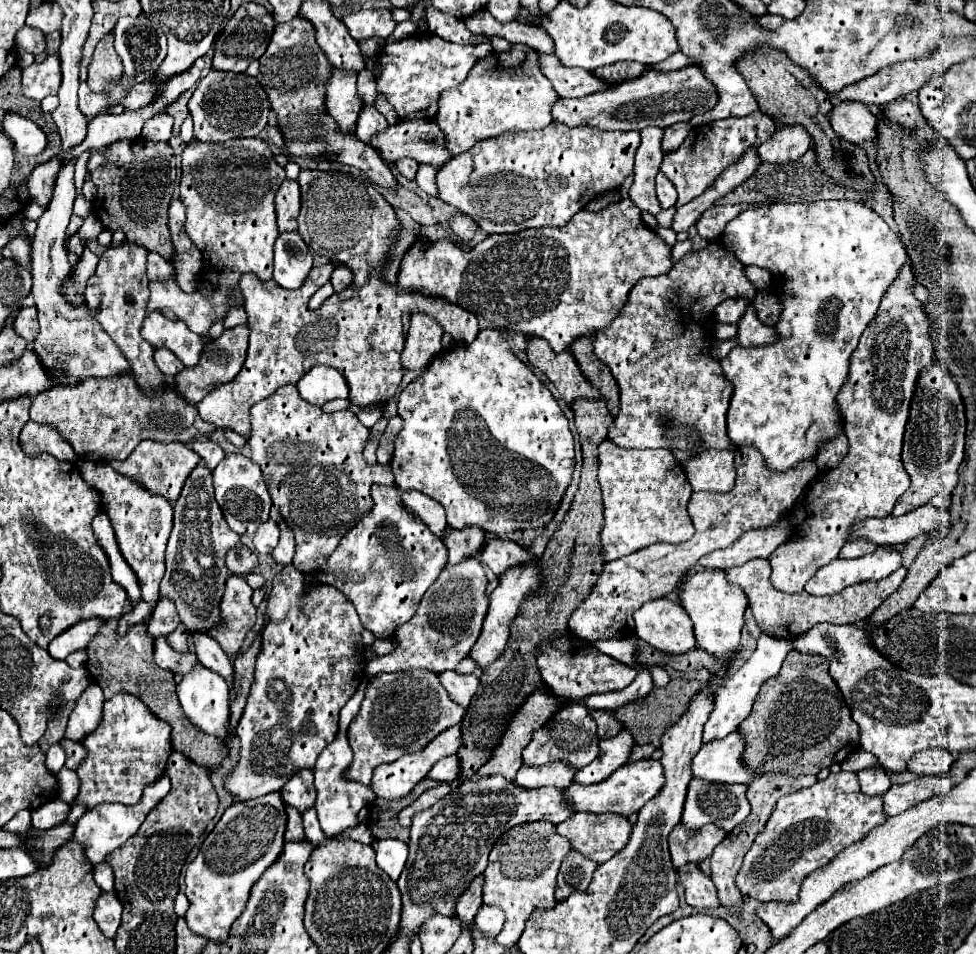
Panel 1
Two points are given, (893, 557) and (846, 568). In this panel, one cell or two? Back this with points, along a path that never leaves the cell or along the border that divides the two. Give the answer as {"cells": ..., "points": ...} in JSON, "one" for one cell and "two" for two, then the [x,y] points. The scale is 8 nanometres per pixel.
{"cells":"one","points":[[866,565]]}

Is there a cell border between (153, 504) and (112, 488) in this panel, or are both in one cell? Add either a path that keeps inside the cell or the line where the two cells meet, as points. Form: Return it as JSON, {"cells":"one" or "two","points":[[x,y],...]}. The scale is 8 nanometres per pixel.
{"cells":"one","points":[[149,503],[124,498]]}

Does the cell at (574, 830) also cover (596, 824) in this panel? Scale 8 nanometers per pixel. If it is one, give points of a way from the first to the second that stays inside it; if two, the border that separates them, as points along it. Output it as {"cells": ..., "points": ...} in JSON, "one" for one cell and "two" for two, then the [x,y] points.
{"cells":"one","points":[[585,825]]}

